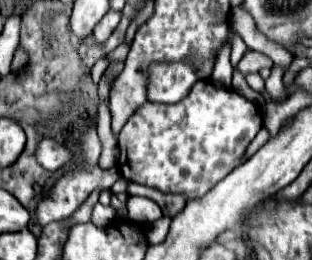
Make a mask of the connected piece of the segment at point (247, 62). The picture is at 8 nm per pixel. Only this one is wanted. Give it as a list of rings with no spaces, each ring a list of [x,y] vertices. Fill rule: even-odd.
[[[246,52],[244,58],[238,62],[238,72],[242,76],[248,76],[252,72],[260,72],[262,68],[272,68],[272,60],[266,56],[266,54],[260,54],[260,52]]]

